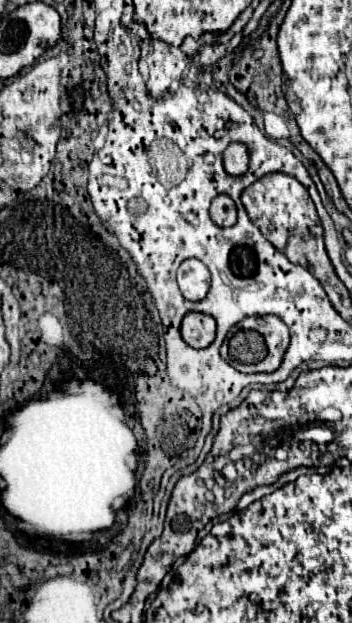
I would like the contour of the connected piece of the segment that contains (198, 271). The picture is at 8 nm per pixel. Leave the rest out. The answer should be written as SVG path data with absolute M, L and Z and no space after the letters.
M196 258L184 260L178 268L178 286L186 300L202 300L210 292L210 270Z

